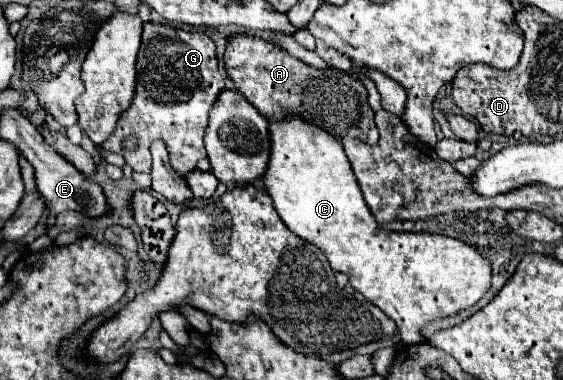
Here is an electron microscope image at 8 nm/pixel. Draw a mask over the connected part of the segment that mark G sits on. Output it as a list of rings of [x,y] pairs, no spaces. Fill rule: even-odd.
[[[149,22],[143,26],[143,40],[141,40],[141,50],[137,56],[137,90],[135,90],[135,100],[127,112],[117,122],[117,128],[113,134],[101,144],[101,148],[109,152],[117,152],[125,158],[125,162],[135,170],[135,172],[149,172],[151,170],[151,152],[149,146],[153,140],[163,140],[169,152],[169,160],[175,172],[185,176],[191,172],[197,164],[197,160],[205,158],[205,128],[209,126],[209,110],[213,108],[219,92],[225,88],[225,80],[219,72],[217,64],[217,52],[215,52],[215,42],[211,40],[209,34],[205,32],[185,32],[171,28],[167,24],[155,24]],[[129,134],[135,134],[139,138],[139,148],[135,152],[125,152],[121,148],[121,140]]]

